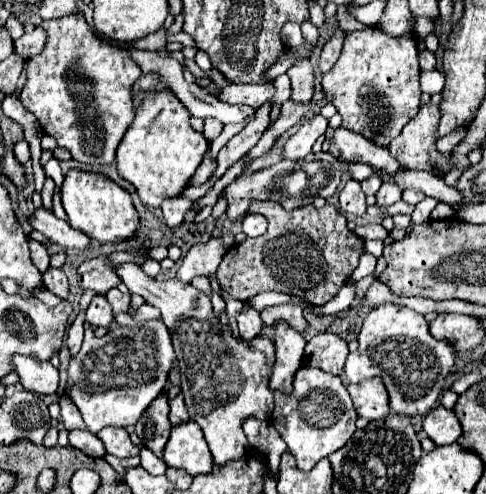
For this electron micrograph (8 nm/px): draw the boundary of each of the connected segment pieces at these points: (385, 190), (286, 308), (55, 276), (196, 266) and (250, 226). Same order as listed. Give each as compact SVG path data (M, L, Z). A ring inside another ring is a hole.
M383 182L381 188L379 188L379 192L375 194L375 198L377 198L377 206L391 206L393 202L401 200L401 190L395 188L389 182Z
M283 304L283 306L269 306L261 312L261 318L263 322L269 326L273 324L275 320L285 320L291 328L295 328L297 332L305 332L309 328L309 322L305 320L303 316L303 310L293 306L293 304Z
M47 268L43 274L43 282L47 286L49 292L53 292L59 298L67 298L69 294L69 284L67 284L67 276L61 268Z
M215 236L203 244L191 246L189 252L185 254L185 258L181 260L181 266L179 266L175 278L183 284L191 284L191 280L195 276L211 278L211 276L215 276L221 260L227 252L229 252L229 246L225 246L219 236Z
M247 214L243 220L243 232L247 236L261 236L267 230L267 220L263 214Z

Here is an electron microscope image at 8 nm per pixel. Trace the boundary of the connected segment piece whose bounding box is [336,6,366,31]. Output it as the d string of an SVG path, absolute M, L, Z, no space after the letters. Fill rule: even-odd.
M347 6L338 7L336 19L343 31L362 30L366 28L366 26L355 20L350 14L347 14Z

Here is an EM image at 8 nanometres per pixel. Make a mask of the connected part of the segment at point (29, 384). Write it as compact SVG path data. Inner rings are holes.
M13 354L13 370L19 376L19 382L37 394L53 394L59 386L59 370L51 362L41 362L31 356Z

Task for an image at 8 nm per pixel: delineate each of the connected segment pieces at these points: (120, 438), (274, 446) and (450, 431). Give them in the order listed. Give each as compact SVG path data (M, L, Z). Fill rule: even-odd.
M107 426L97 436L105 444L107 454L113 454L117 458L129 458L129 456L137 456L139 454L139 448L131 442L131 438L129 438L125 428Z
M245 418L243 432L251 446L263 450L273 476L277 476L281 454L287 450L279 432L275 432L275 428L271 428L271 424L267 420L257 420L257 418Z
M435 406L423 420L423 432L437 444L437 446L445 446L445 444L453 444L463 428L461 422L457 418L457 414L453 410L447 410L445 406Z

